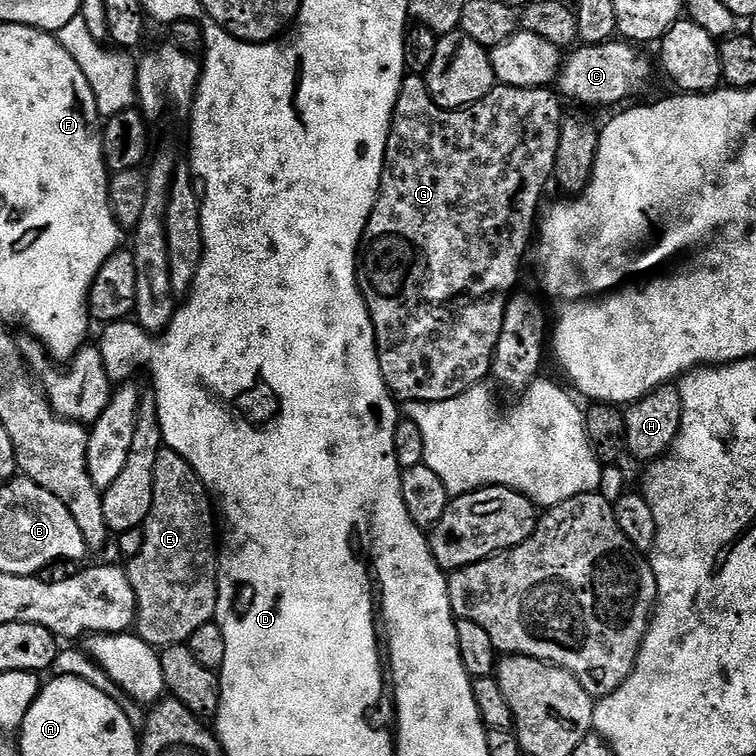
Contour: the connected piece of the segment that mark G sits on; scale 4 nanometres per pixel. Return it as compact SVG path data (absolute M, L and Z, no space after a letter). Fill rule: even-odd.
M405 75L402 86L398 90L398 102L394 106L392 125L388 131L380 193L368 219L364 237L360 239L356 274L356 282L360 285L360 292L364 295L376 331L376 353L380 359L382 378L388 383L388 389L392 391L393 397L404 402L421 400L433 404L458 398L458 394L489 379L494 350L502 334L506 306L519 285L516 283L520 280L520 263L524 260L524 251L527 250L528 243L530 248L534 240L534 229L537 227L538 213L541 211L540 199L544 196L544 187L547 186L548 180L550 184L555 173L562 119L560 103L562 103L561 97L548 86L515 88L501 84L486 98L482 98L477 104L472 104L468 108L439 108L432 101L432 95L428 92L428 81L423 75Z

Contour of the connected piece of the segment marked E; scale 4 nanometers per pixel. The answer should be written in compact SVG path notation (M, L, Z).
M161 450L158 454L158 462L154 462L154 502L150 506L150 514L143 526L142 550L138 550L138 554L131 557L126 564L128 581L134 590L134 598L136 599L135 635L157 650L169 648L172 644L187 644L190 634L194 634L194 630L199 630L202 626L213 623L216 603L218 602L218 528L216 532L216 520L218 524L218 516L214 511L214 501L209 496L204 483L198 478L198 474L190 466L190 462L186 462L186 458L182 458L174 451Z

